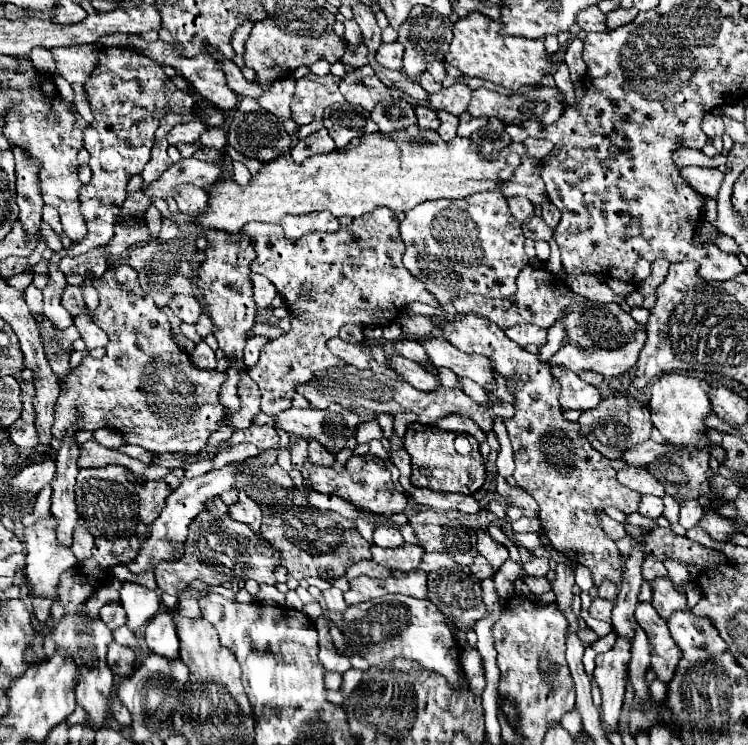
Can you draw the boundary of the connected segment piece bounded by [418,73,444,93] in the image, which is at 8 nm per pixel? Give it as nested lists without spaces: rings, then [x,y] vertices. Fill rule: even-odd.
[[[422,73],[418,81],[420,81],[420,85],[422,85],[422,89],[426,89],[428,93],[436,93],[436,91],[440,93],[440,91],[444,89],[444,87],[442,87],[442,83],[436,83],[436,81],[434,81],[434,79],[432,79],[432,77],[428,75],[428,73]]]

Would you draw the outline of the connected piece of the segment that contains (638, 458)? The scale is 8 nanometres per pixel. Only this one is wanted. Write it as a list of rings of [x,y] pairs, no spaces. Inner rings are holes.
[[[649,439],[639,443],[638,447],[630,448],[630,451],[624,453],[622,459],[629,464],[645,465],[650,464],[667,453],[668,447],[666,444],[656,443]]]

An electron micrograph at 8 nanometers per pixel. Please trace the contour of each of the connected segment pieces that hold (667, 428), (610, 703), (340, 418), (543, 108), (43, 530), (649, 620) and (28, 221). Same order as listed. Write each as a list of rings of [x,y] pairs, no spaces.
[[[678,373],[662,375],[650,389],[650,411],[652,411],[652,423],[662,433],[662,437],[668,443],[674,445],[690,445],[696,443],[698,437],[708,433],[706,417],[712,415],[712,405],[708,397],[710,385],[704,379],[694,379]]]
[[[618,639],[608,653],[596,655],[594,679],[602,693],[602,705],[600,705],[602,729],[618,727],[618,715],[620,715],[624,687],[626,687],[628,661],[630,661],[630,643],[624,639]]]
[[[332,403],[328,409],[316,409],[312,405],[308,409],[290,407],[290,409],[286,409],[286,411],[276,415],[276,427],[284,429],[286,433],[294,433],[296,437],[302,437],[302,439],[318,441],[330,453],[342,451],[346,447],[346,441],[356,437],[358,425],[360,425],[358,409],[348,409],[348,407],[342,407],[340,403]]]
[[[480,87],[480,89],[472,91],[472,101],[468,105],[468,111],[474,117],[494,117],[494,119],[502,121],[504,125],[522,125],[524,121],[540,121],[544,125],[552,125],[554,121],[558,121],[558,117],[562,115],[563,109],[567,106],[565,100],[559,99],[560,94],[564,96],[564,93],[557,87],[532,89],[522,95],[502,95],[498,91]]]
[[[48,517],[46,521],[38,521],[32,527],[24,529],[26,537],[26,581],[30,591],[34,593],[34,597],[44,597],[44,599],[56,599],[58,593],[58,581],[62,577],[62,573],[76,571],[76,557],[72,555],[72,551],[68,547],[62,547],[56,541],[56,519]]]
[[[640,601],[636,607],[636,623],[646,631],[652,647],[652,669],[656,671],[658,679],[668,683],[674,675],[674,669],[682,657],[680,649],[670,637],[666,621],[656,613],[650,603]]]
[[[10,145],[16,159],[16,193],[20,207],[20,223],[24,223],[24,233],[28,239],[34,239],[40,233],[42,225],[42,207],[44,201],[38,189],[38,163],[34,157],[26,157],[26,149]]]

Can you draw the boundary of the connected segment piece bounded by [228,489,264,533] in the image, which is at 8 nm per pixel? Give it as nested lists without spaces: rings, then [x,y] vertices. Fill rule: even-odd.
[[[244,489],[238,493],[238,501],[236,501],[234,505],[230,505],[228,513],[230,513],[230,517],[234,517],[236,521],[248,523],[248,525],[258,533],[260,521],[262,521],[262,515],[264,515],[264,513],[262,513],[260,505],[258,505],[256,501],[252,501]]]

